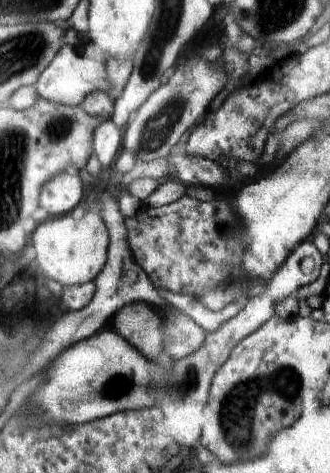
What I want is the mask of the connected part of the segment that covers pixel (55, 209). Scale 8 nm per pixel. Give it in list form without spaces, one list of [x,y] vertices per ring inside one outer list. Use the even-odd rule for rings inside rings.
[[[71,167],[43,187],[40,204],[50,217],[55,213],[69,213],[71,209],[75,210],[75,207],[79,205],[81,193],[83,193],[81,185],[85,181],[79,179],[77,171],[75,167]]]

